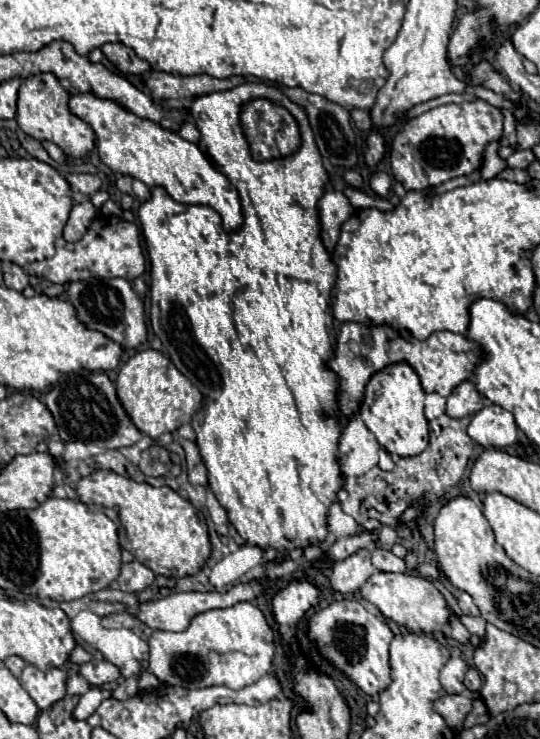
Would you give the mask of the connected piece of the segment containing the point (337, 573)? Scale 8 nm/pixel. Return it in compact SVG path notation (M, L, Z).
M362 550L346 560L338 562L330 574L330 588L340 594L358 592L360 586L372 576L374 568L370 564L370 552Z

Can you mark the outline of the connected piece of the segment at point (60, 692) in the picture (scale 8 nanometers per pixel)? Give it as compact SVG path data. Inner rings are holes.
M26 664L20 676L22 688L30 694L40 710L48 710L54 702L62 700L66 694L66 672L60 668L50 668L46 672L32 664Z

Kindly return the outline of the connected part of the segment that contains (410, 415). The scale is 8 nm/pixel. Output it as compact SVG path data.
M390 364L376 372L366 386L360 418L374 434L378 444L392 456L418 456L428 448L428 420L424 416L424 390L418 374L408 364Z

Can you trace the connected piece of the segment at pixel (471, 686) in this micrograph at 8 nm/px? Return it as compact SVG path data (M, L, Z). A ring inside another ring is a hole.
M474 666L468 670L466 680L464 680L464 686L466 686L472 694L476 694L476 692L480 690L480 686L482 686L482 678L480 678L480 674L478 674L478 670L476 670Z

